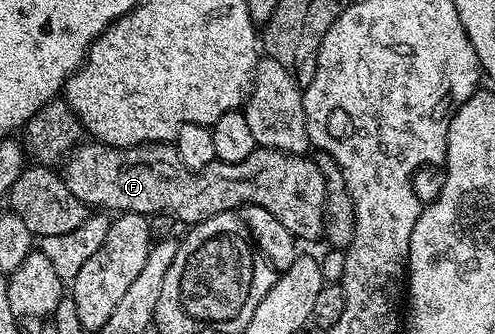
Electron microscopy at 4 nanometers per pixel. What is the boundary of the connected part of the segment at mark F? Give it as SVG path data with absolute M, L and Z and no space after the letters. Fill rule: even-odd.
M172 143L131 145L125 149L91 144L77 145L62 162L62 176L66 187L70 187L70 195L84 205L100 211L116 209L117 214L171 213L177 222L185 221L188 227L222 211L257 205L270 211L301 242L321 240L326 183L311 156L257 147L241 162L215 160L201 175L185 167Z

